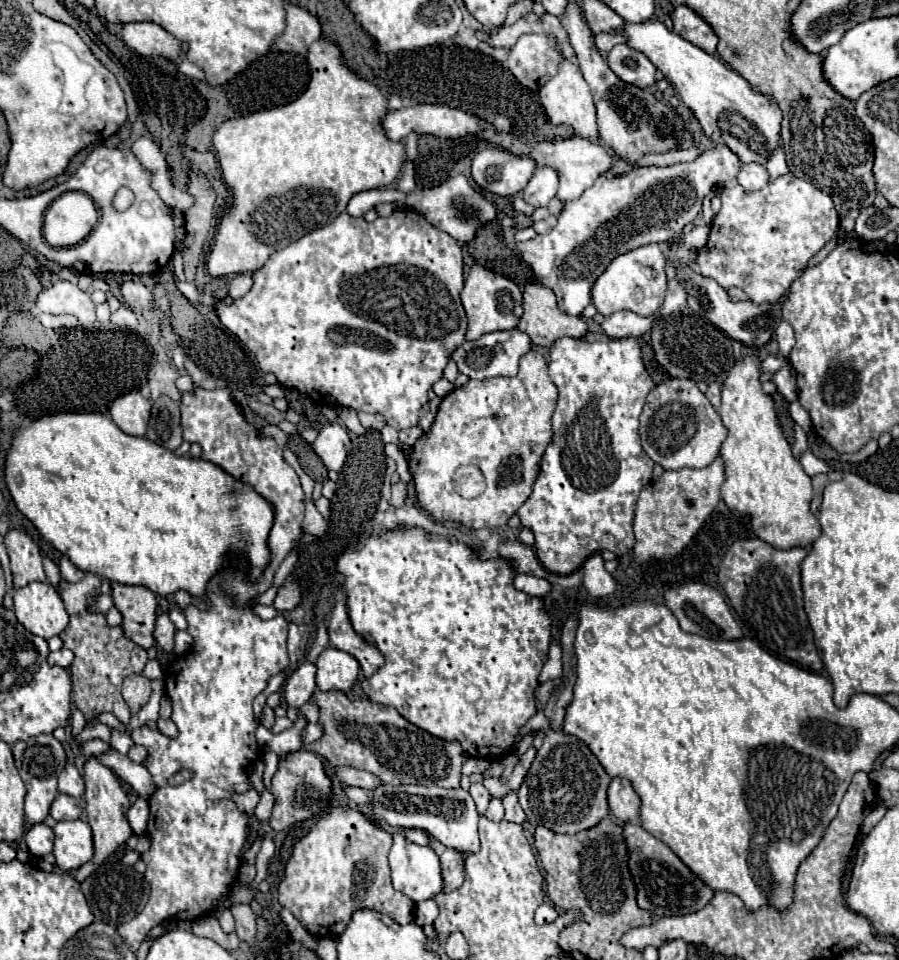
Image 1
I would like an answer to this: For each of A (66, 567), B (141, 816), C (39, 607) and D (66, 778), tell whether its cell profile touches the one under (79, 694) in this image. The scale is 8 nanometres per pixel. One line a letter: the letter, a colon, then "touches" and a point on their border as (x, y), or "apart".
A: touches (74, 581)
B: apart
C: touches (64, 608)
D: apart

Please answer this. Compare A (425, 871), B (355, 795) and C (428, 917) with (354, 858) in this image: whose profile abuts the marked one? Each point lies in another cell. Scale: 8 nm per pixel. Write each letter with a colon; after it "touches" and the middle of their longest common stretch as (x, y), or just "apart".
A: touches (390, 872)
B: touches (355, 805)
C: touches (412, 912)

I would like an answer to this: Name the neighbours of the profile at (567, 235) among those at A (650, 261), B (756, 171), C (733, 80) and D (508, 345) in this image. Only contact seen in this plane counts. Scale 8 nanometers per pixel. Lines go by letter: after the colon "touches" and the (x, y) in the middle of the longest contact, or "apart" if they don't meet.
A: touches (615, 257)
B: touches (738, 173)
C: touches (731, 151)
D: apart

